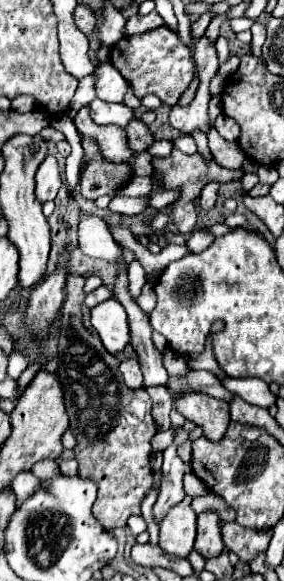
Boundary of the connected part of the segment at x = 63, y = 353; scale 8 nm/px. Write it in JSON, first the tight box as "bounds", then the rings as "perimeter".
{"bounds":[55,275,157,531],"perimeter":[[[79,275],[67,277],[67,285],[65,285],[67,299],[63,303],[63,327],[61,327],[59,347],[57,347],[59,367],[57,367],[55,375],[59,377],[59,381],[63,385],[65,407],[67,407],[67,415],[69,415],[69,429],[77,437],[77,447],[73,451],[75,451],[75,459],[79,461],[79,475],[91,477],[99,483],[99,495],[97,495],[97,501],[93,505],[93,515],[107,531],[113,531],[117,527],[125,527],[127,519],[131,515],[141,513],[139,505],[141,505],[145,493],[153,485],[153,473],[149,467],[149,455],[151,455],[151,443],[149,441],[157,433],[157,429],[155,429],[155,421],[153,421],[149,411],[137,427],[131,427],[125,421],[125,407],[133,399],[133,391],[129,387],[123,387],[123,377],[119,375],[119,359],[115,355],[111,355],[103,347],[101,339],[97,335],[91,335],[81,323],[81,309],[79,307],[85,299],[83,285],[85,285],[83,277],[79,277]]]}

